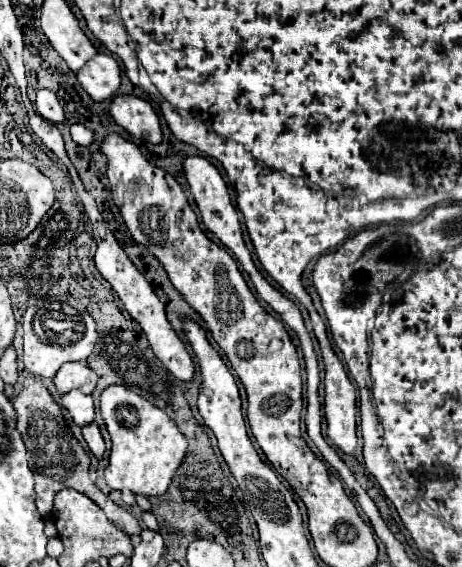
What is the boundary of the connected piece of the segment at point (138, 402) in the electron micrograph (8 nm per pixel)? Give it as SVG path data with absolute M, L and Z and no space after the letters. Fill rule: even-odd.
M112 384L100 394L100 412L112 438L110 460L104 470L108 486L142 496L164 494L186 454L186 438L176 424L160 408L120 384Z

